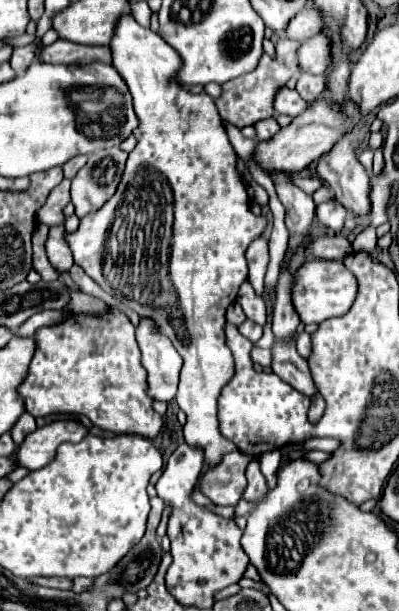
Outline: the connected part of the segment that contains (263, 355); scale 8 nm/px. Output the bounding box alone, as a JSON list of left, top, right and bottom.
[251,346,271,367]

